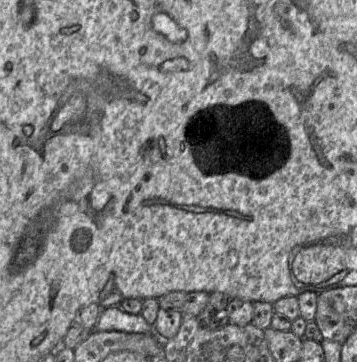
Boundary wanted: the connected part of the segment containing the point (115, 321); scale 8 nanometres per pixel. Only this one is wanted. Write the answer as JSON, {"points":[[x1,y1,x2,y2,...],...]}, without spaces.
{"points":[[119,306,101,309,95,325,96,331,118,331,125,333,153,333,153,325,147,323,141,313,128,314]]}

